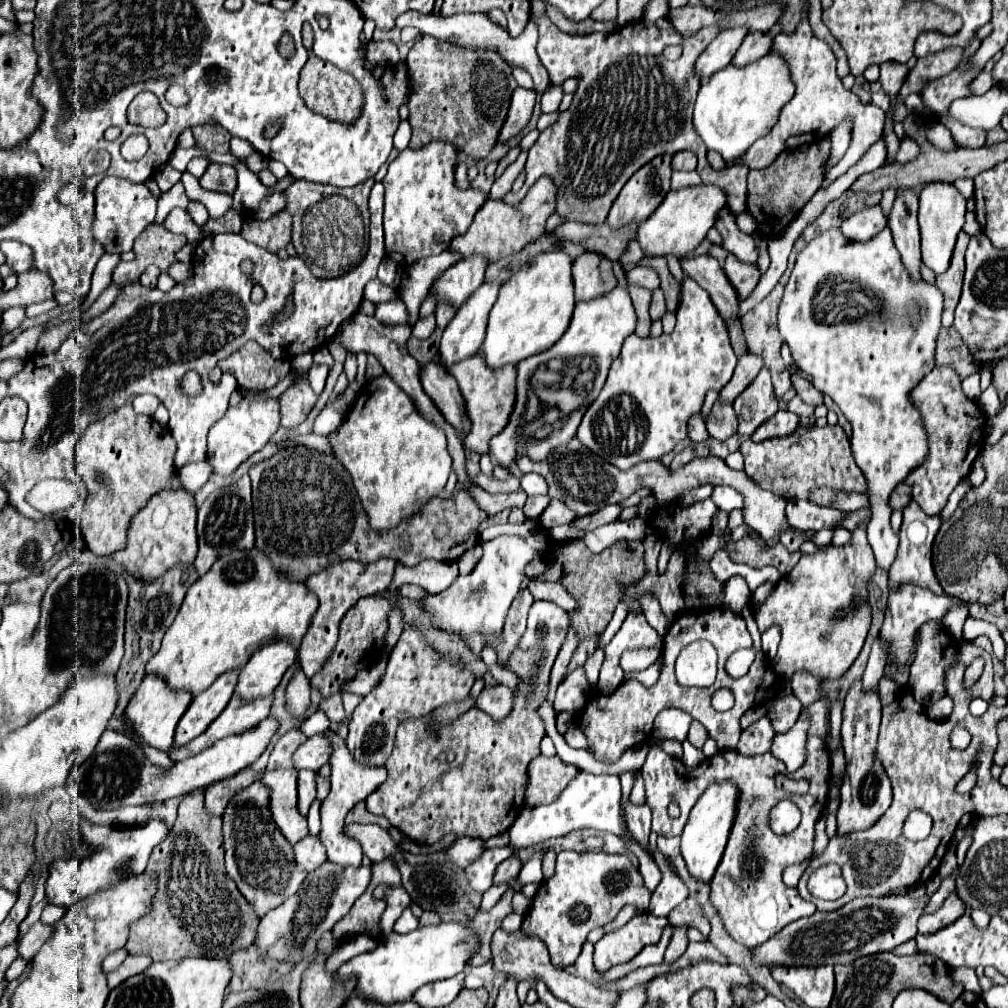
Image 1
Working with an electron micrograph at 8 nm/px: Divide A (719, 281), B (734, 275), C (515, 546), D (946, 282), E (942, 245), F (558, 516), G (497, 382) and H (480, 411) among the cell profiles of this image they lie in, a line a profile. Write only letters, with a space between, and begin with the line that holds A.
A
B
C
D
E
F
G H

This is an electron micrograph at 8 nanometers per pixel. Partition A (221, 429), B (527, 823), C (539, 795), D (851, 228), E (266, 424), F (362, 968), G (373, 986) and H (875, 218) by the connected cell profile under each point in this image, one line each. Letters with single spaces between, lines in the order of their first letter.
A E
B
C
D H
F G

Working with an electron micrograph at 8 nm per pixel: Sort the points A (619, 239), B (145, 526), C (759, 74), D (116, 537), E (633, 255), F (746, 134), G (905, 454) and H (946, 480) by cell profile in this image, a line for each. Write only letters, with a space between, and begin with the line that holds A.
A
B
C F
D
E
G
H

